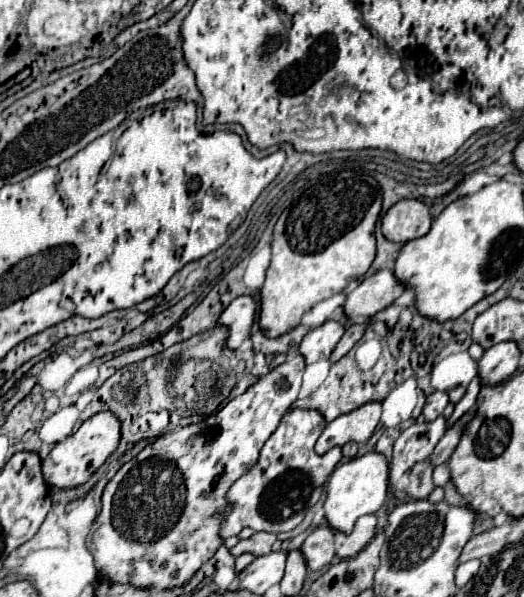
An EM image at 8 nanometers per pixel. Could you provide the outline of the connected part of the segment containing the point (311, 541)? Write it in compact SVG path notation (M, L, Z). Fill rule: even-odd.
M328 525L318 527L306 537L300 551L304 555L308 569L312 571L326 569L334 559L334 531Z

